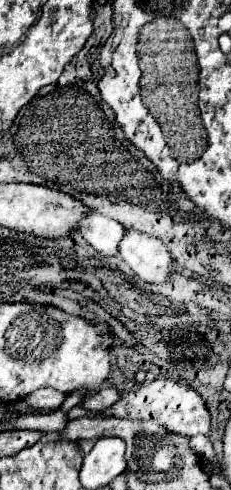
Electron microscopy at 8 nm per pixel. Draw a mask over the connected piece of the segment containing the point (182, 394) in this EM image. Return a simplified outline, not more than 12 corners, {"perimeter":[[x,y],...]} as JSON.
{"perimeter":[[168,378],[132,380],[106,416],[156,420],[178,436],[208,436],[194,390]]}

